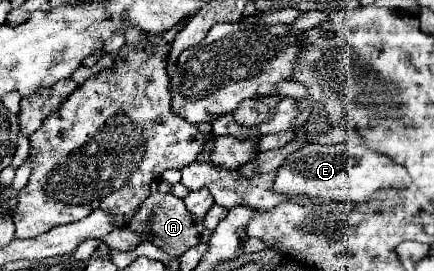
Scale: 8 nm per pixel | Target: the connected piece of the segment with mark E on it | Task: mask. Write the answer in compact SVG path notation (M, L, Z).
M311 143L297 153L291 153L277 169L273 189L285 195L307 195L331 201L367 203L379 191L401 189L409 181L409 173L403 165L397 165L389 157L375 153L363 145L317 145Z

